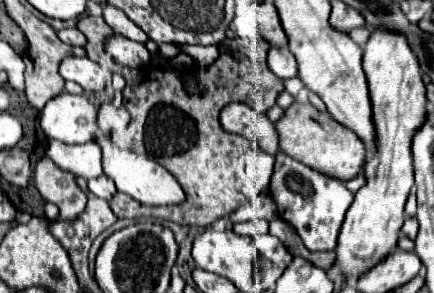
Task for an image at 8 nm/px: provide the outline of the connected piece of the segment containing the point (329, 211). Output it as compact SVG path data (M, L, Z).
M278 151L270 181L270 195L278 207L278 215L296 229L310 251L334 251L344 215L354 201L354 193L344 187L344 181L318 173Z

